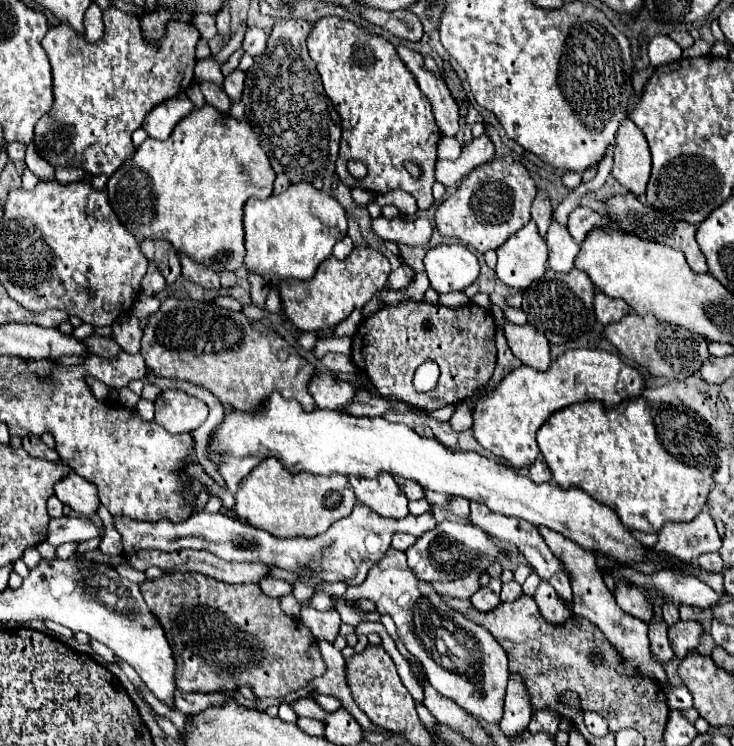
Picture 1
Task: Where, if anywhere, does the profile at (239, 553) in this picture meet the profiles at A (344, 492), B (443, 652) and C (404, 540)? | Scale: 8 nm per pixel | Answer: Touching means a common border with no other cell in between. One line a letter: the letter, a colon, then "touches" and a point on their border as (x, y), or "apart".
A: touches (297, 536)
B: touches (369, 570)
C: touches (402, 532)

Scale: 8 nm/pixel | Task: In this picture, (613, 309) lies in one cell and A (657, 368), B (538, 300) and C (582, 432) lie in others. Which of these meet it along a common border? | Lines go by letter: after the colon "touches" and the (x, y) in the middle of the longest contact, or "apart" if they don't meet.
A: touches (619, 320)
B: touches (593, 307)
C: apart

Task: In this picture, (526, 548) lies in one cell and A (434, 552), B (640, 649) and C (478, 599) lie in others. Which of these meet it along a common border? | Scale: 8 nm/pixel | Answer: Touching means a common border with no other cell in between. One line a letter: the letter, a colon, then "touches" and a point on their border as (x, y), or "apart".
A: touches (477, 527)
B: touches (549, 549)
C: apart

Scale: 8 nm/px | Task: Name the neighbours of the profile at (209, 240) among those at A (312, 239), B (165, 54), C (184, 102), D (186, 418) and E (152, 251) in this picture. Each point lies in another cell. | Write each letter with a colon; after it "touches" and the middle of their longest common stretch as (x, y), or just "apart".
A: touches (242, 222)
B: touches (123, 164)
C: touches (173, 128)
D: apart
E: touches (164, 240)

